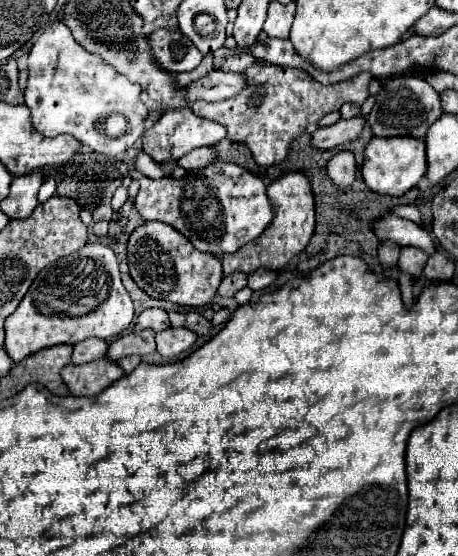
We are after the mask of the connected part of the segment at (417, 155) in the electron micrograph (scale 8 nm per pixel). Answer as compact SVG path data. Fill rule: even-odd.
M372 138L366 144L364 150L364 162L362 162L362 180L364 184L376 192L386 196L402 196L410 188L418 184L418 180L426 174L428 162L426 162L426 146L422 140L414 138Z

